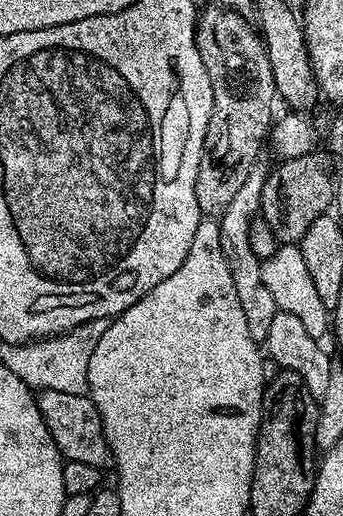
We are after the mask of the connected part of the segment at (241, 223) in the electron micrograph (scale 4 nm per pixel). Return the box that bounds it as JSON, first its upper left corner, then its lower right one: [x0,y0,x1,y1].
[219,168,279,344]

